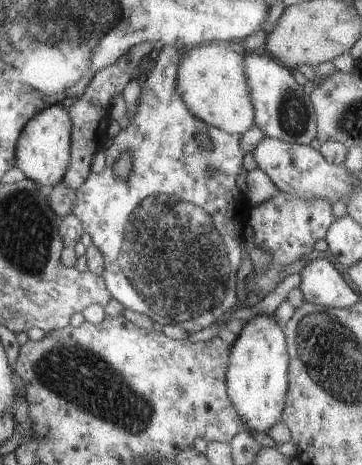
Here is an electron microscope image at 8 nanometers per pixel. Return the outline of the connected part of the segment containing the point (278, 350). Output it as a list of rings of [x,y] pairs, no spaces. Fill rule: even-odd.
[[[272,314],[247,320],[233,341],[226,369],[226,392],[247,431],[266,433],[279,421],[288,386],[288,355],[282,328]]]

